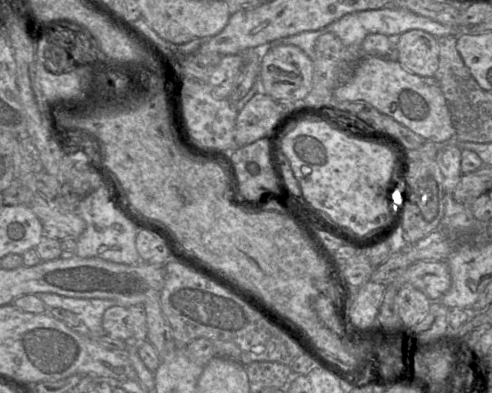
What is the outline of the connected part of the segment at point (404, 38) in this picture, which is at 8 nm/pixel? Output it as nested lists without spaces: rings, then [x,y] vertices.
[[[420,29],[408,30],[397,38],[398,62],[409,72],[434,77],[439,65],[437,38]]]

